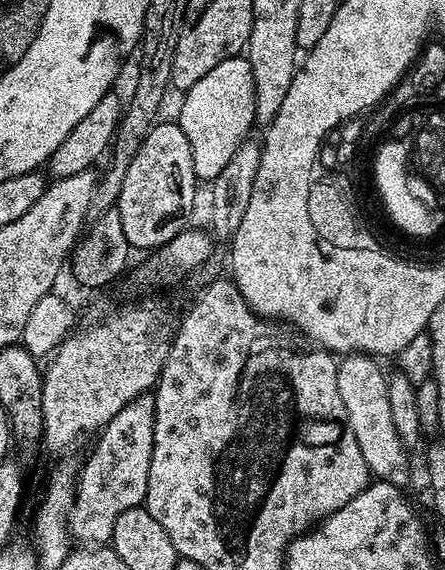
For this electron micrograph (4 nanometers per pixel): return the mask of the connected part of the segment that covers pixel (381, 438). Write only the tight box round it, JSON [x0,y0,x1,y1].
[336,352,409,488]

